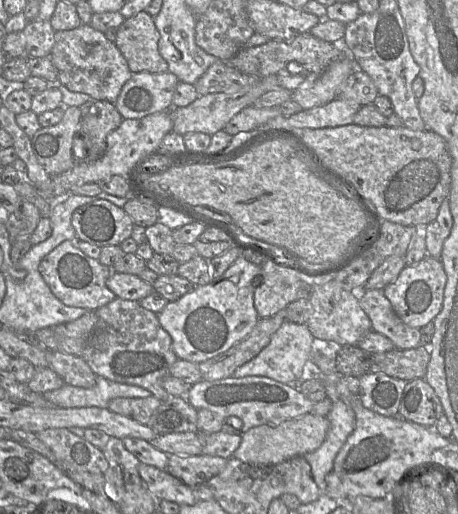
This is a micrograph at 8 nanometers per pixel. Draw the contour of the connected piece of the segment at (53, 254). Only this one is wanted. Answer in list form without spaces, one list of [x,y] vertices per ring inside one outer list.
[[[66,240],[54,248],[41,260],[39,272],[51,292],[66,306],[95,311],[116,298],[106,285],[111,268],[83,253],[75,241]]]

